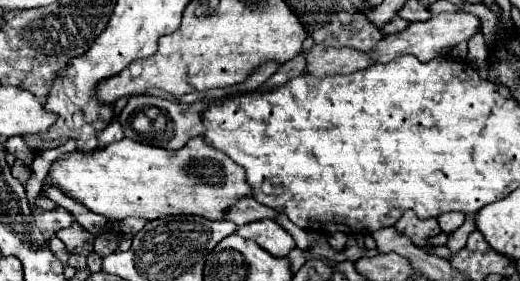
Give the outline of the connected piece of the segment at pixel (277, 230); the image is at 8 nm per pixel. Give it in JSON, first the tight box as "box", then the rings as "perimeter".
{"box":[238,220,296,258],"perimeter":[[[260,220],[260,222],[244,224],[238,228],[238,234],[254,240],[256,244],[260,244],[266,252],[270,252],[276,258],[288,256],[288,252],[296,246],[292,236],[274,220]]]}

